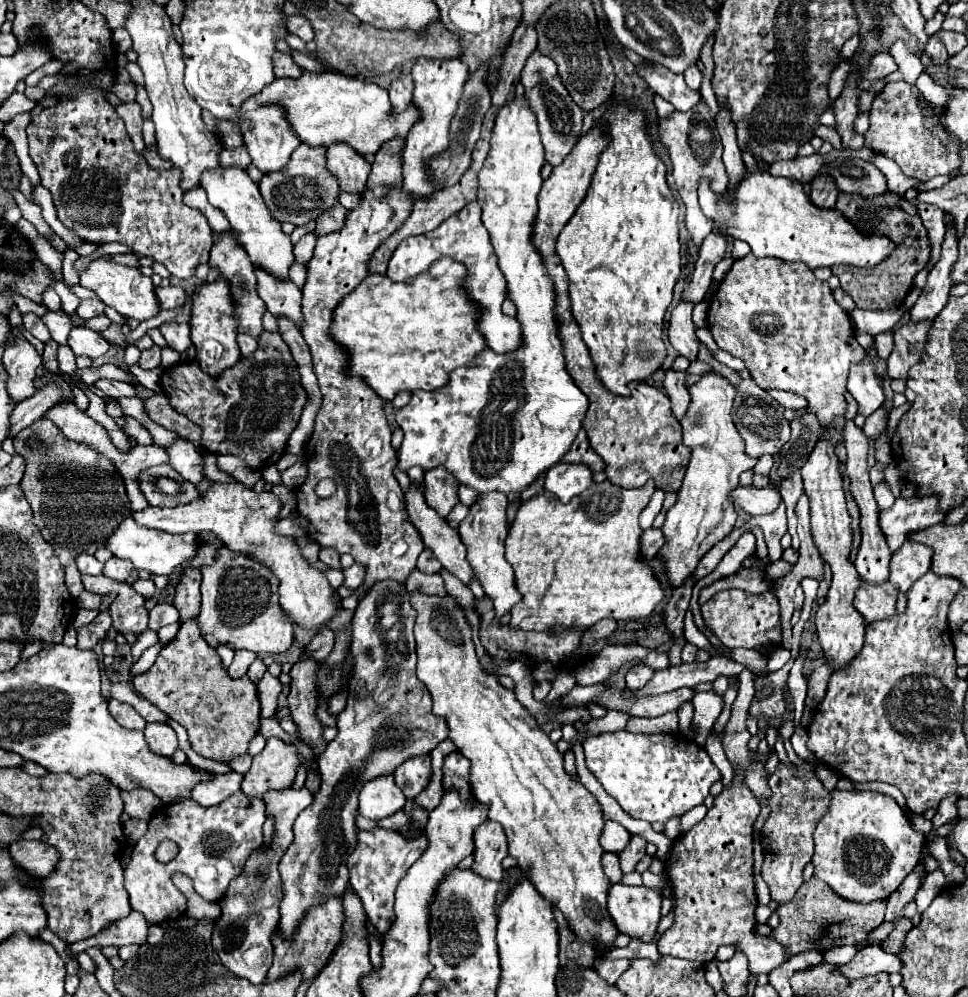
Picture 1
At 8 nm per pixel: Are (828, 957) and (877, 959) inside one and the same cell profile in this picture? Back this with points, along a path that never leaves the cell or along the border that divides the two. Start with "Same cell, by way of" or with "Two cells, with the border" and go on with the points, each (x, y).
Two cells, with the border (838, 968), (840, 965), (844, 965), (844, 963), (850, 963), (856, 956), (856, 953), (862, 951), (864, 947)

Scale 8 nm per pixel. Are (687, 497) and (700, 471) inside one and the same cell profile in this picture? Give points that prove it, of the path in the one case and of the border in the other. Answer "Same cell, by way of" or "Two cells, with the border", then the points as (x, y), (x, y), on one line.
Same cell, by way of (689, 484)

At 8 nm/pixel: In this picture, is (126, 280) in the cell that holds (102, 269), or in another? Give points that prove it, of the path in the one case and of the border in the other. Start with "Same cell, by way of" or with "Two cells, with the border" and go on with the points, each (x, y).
Same cell, by way of (103, 276)

